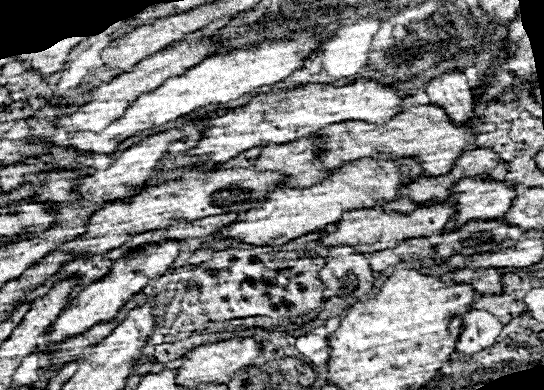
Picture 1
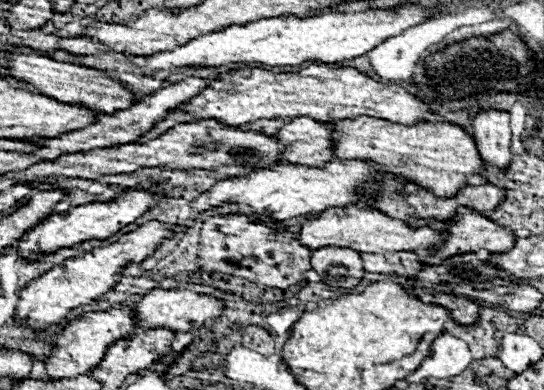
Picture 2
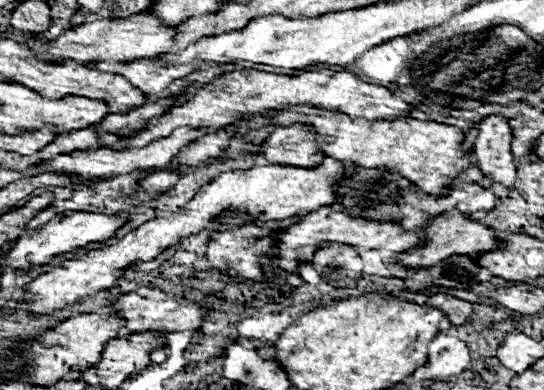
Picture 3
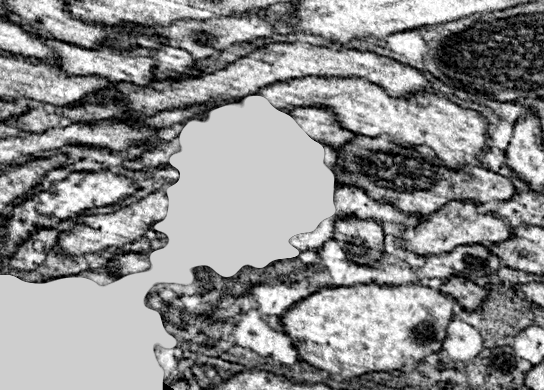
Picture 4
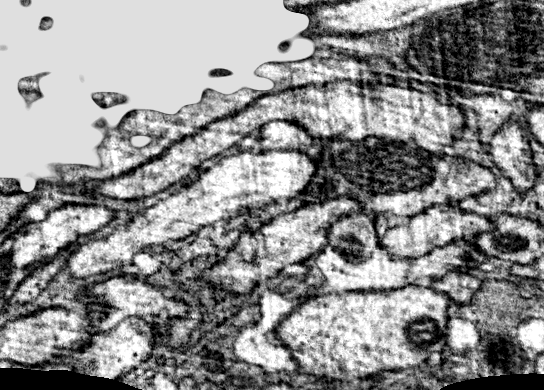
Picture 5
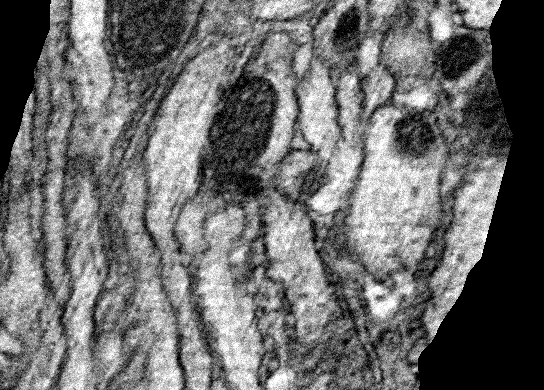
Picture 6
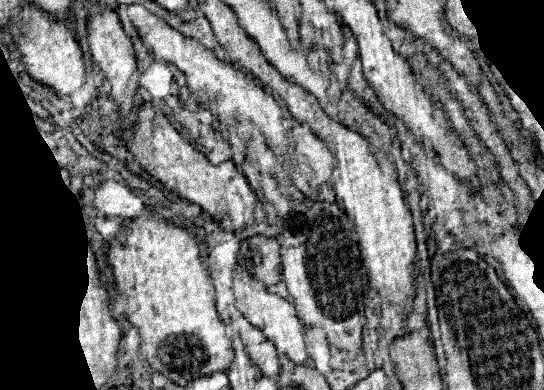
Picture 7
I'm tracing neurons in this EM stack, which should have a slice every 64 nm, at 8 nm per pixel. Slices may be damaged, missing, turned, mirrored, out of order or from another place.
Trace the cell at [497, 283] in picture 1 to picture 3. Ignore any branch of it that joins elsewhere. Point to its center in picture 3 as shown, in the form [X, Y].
[458, 312]

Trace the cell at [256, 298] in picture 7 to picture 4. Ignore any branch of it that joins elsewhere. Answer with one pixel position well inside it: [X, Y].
[459, 223]

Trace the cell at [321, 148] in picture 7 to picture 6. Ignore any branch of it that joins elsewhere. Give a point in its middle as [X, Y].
[190, 226]

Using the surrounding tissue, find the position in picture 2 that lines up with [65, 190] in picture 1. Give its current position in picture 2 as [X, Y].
[95, 99]

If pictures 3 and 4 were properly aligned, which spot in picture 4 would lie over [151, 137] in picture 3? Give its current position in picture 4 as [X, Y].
[187, 98]

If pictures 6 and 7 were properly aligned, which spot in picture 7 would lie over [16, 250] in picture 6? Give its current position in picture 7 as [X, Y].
[452, 41]

